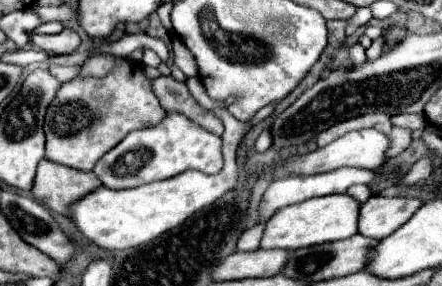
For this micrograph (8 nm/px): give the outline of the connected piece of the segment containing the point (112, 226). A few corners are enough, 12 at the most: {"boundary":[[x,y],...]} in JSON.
{"boundary":[[249,122],[224,125],[224,166],[72,204],[76,228],[106,250],[146,244],[236,186]]}

